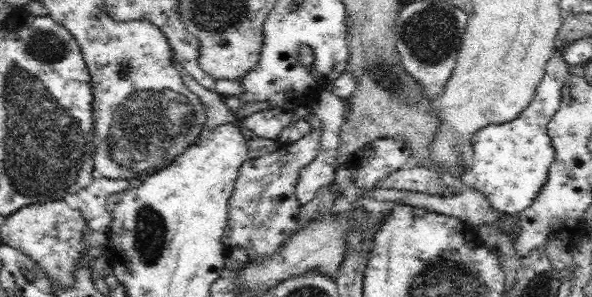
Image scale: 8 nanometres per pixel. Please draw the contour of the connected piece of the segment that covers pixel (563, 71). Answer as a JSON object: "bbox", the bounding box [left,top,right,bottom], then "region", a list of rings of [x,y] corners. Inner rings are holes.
{"bbox":[468,49,570,216],"region":[[[563,49],[553,52],[530,105],[514,121],[484,125],[472,137],[472,162],[468,165],[476,175],[474,188],[485,195],[493,209],[504,214],[515,216],[532,205],[542,190],[550,164],[554,161],[555,149],[547,125],[560,107],[561,89],[569,74],[570,66],[564,60]]]}

